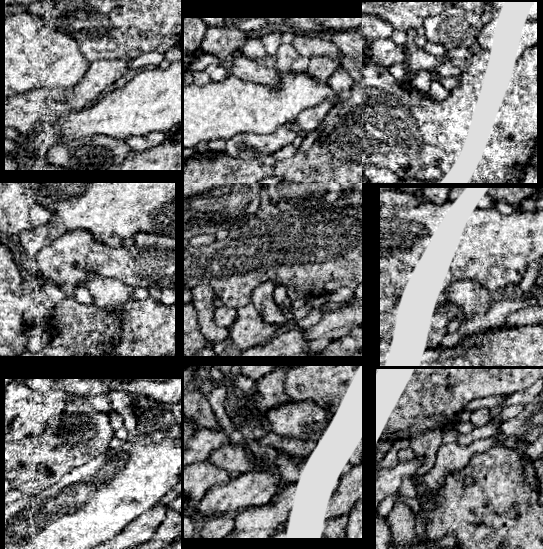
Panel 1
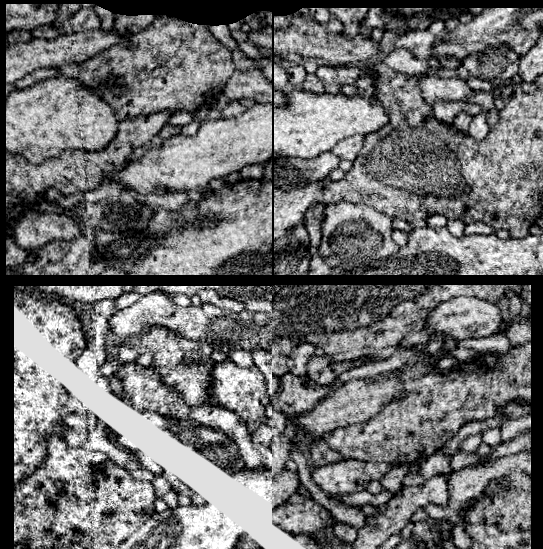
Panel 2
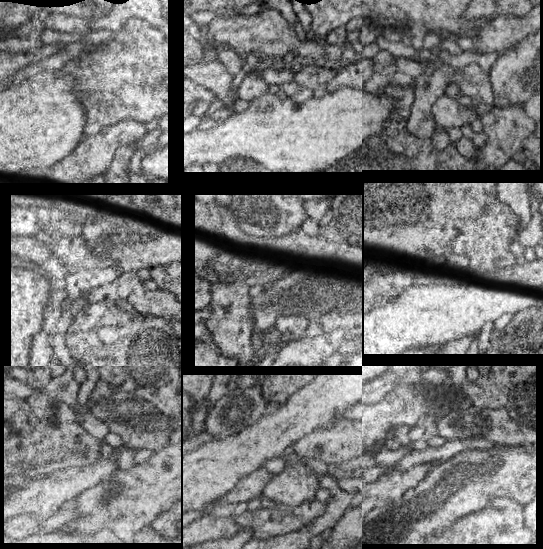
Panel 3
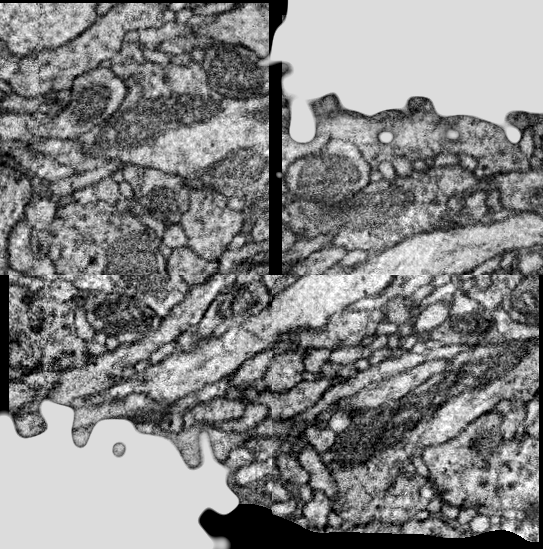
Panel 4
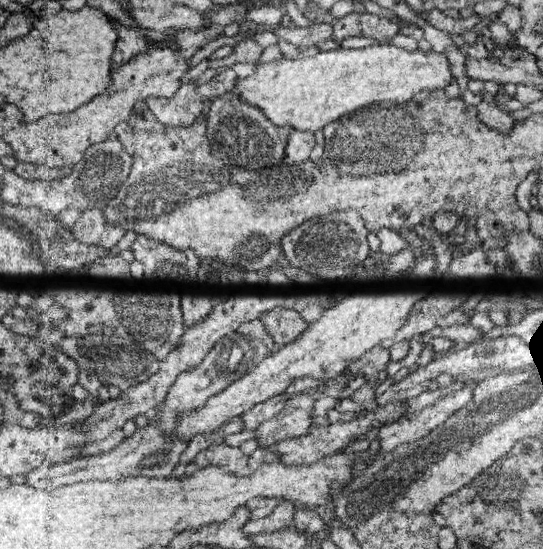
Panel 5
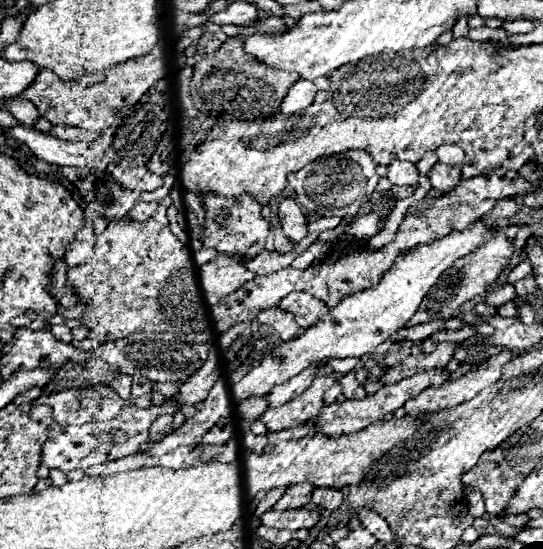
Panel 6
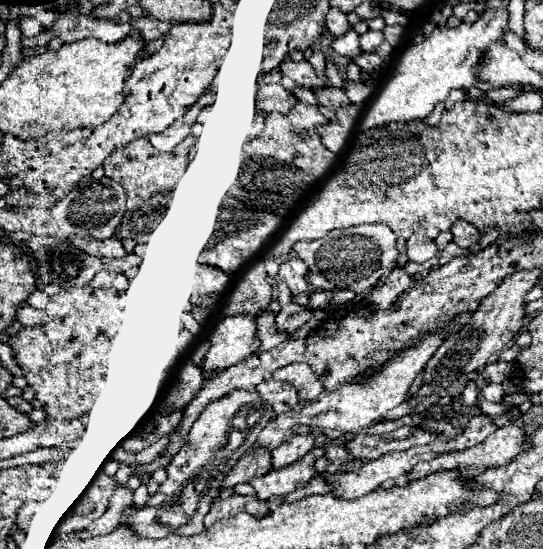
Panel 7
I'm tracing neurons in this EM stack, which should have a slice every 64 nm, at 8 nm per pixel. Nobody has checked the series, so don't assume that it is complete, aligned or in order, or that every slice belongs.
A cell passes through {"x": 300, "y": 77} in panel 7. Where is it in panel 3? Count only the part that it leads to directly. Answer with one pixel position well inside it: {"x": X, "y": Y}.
{"x": 310, "y": 76}

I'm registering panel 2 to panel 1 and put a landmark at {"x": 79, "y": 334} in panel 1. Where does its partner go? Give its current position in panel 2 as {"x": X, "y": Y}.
{"x": 142, "y": 401}

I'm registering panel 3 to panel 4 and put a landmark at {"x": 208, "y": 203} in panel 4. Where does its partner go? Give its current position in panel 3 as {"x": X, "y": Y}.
{"x": 233, "y": 291}

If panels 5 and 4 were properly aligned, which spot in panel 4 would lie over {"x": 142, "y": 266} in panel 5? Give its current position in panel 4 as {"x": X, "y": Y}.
{"x": 131, "y": 185}

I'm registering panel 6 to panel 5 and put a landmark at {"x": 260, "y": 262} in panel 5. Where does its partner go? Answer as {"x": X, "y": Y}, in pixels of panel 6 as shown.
{"x": 271, "y": 201}

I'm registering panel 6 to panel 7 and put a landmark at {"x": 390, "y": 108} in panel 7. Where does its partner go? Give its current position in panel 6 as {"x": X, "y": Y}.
{"x": 393, "y": 40}

